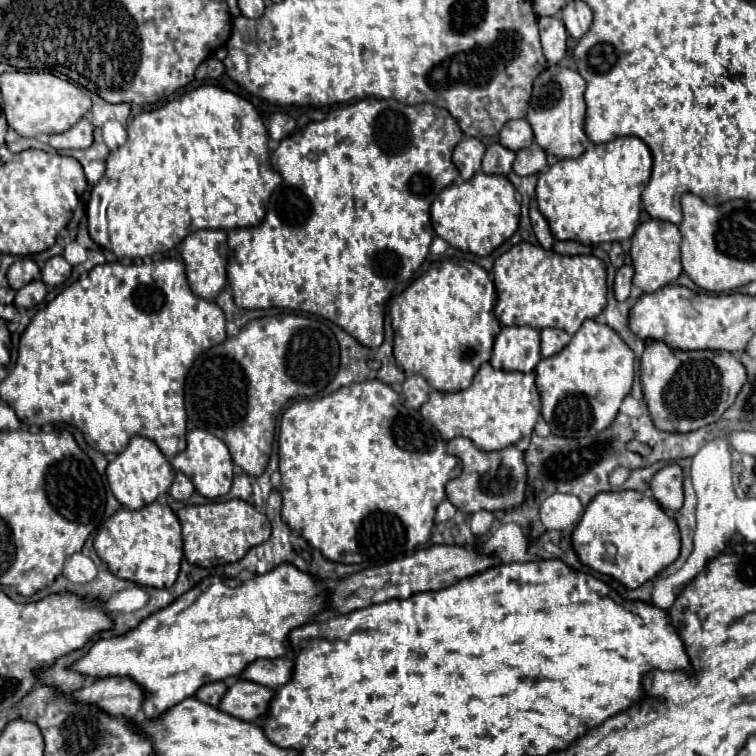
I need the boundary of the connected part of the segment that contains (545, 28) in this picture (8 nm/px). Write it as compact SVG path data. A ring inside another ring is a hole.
M544 16L540 18L538 24L540 24L540 40L548 64L562 60L566 54L566 38L568 38L564 22L554 16Z

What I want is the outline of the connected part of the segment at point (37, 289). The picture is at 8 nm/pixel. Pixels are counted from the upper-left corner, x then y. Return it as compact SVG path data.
M36 280L36 282L30 282L28 286L22 286L16 292L14 304L18 308L32 308L32 306L40 304L44 298L46 298L46 284L42 280Z

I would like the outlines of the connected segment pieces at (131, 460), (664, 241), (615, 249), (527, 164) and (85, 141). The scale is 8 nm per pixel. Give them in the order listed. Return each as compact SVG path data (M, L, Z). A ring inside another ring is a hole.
M134 436L126 446L126 450L120 452L108 464L106 478L120 504L128 506L130 510L140 510L170 490L170 484L174 480L174 468L152 440L144 436Z
M646 220L642 222L634 236L632 236L632 264L634 264L634 286L642 288L644 292L656 292L662 286L674 282L680 272L682 272L682 262L680 262L680 230L676 224L666 222L666 220Z
M614 242L614 244L612 244L612 248L610 248L610 252L608 252L608 256L610 256L612 266L614 266L614 268L620 268L620 266L624 264L624 256L626 256L626 252L624 252L622 244Z
M532 144L530 148L518 150L516 152L516 160L514 160L514 172L518 176L528 176L528 174L538 174L542 170L546 170L546 152Z
M82 118L76 126L62 134L52 134L50 136L50 146L56 150L66 150L66 148L90 148L94 142L94 126L88 118Z

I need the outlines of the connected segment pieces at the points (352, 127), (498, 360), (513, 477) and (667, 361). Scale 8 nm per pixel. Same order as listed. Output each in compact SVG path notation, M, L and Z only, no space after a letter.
M364 98L350 104L342 104L328 112L328 116L320 122L310 122L306 128L296 130L288 138L280 142L280 146L272 152L272 168L280 172L282 184L272 192L266 218L252 228L236 228L227 234L227 243L230 246L228 258L228 280L232 286L234 302L240 308L288 308L300 310L306 314L318 314L340 328L344 328L350 336L354 336L360 344L368 348L376 348L382 344L384 338L384 308L386 300L392 294L396 282L406 282L426 260L430 242L434 238L432 222L430 222L430 204L432 200L458 178L458 170L452 162L452 150L462 140L462 130L456 120L450 116L448 110L432 106L432 104L402 104L398 100L378 100L378 98Z
M502 326L490 364L498 370L532 372L540 362L540 332L532 326Z
M452 438L446 446L448 454L458 456L462 460L462 474L446 484L446 496L460 512L508 512L524 504L528 486L528 466L524 462L524 452L520 452L516 446L508 446L504 450L494 452L482 452L468 438Z
M654 340L646 346L640 378L650 416L660 430L692 432L718 422L748 380L742 362L724 350L676 350Z

